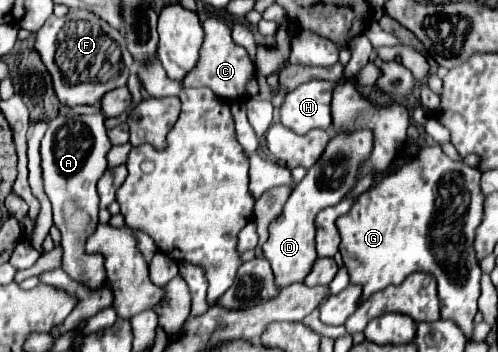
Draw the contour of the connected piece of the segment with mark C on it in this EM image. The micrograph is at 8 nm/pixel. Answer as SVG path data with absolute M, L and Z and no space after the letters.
M207 18L203 22L204 40L199 52L197 66L185 76L183 86L209 86L219 98L225 100L239 100L247 96L245 84L255 76L255 65L249 60L245 48L237 46L231 37L231 30L219 18Z

